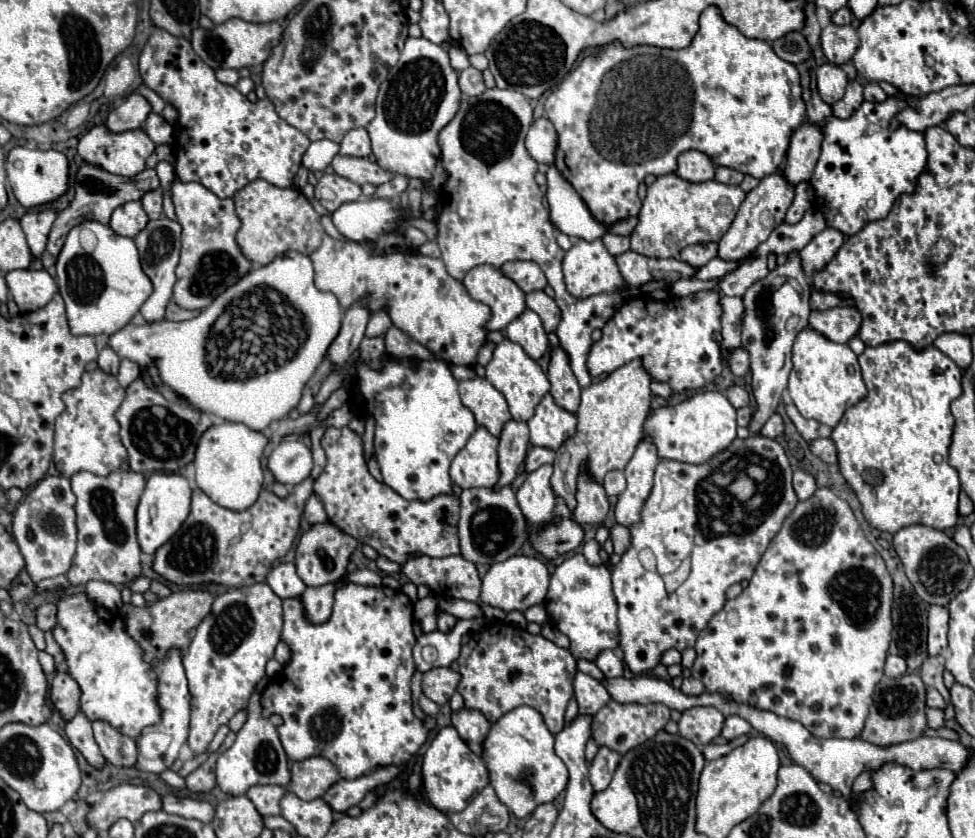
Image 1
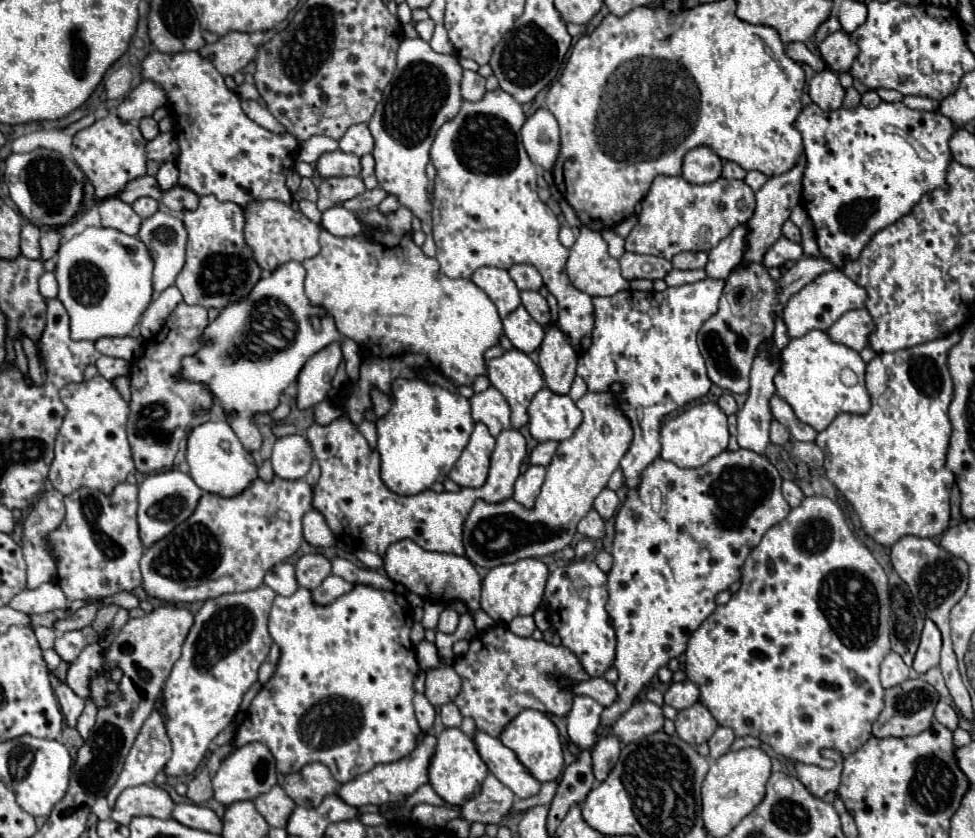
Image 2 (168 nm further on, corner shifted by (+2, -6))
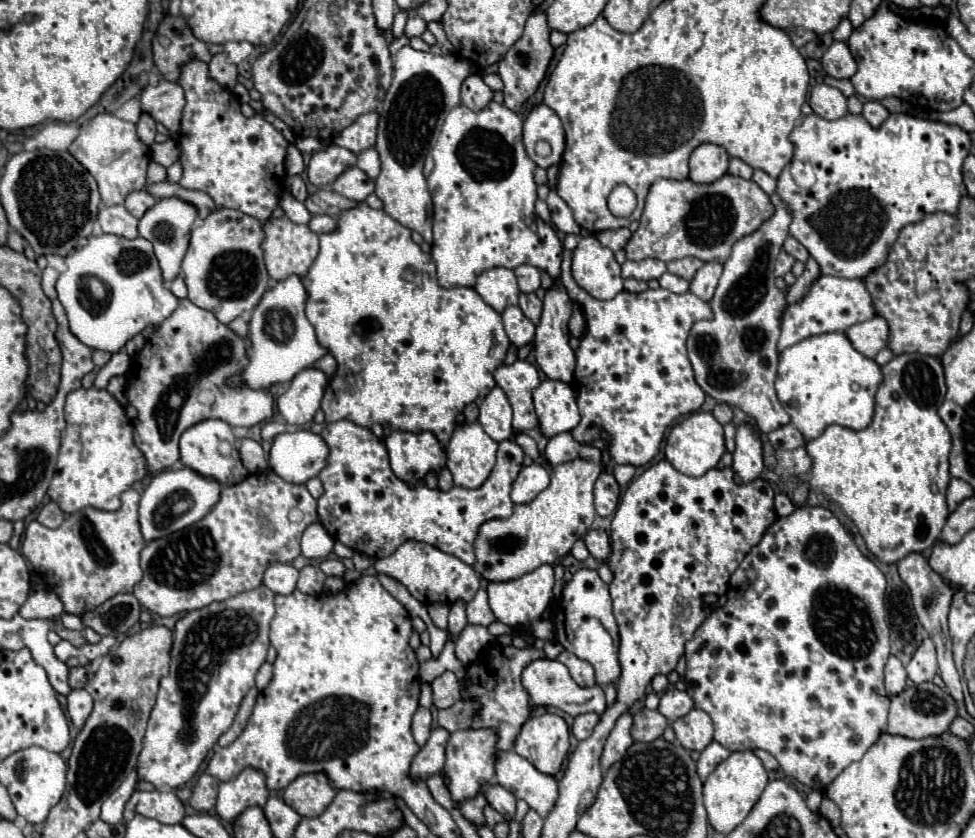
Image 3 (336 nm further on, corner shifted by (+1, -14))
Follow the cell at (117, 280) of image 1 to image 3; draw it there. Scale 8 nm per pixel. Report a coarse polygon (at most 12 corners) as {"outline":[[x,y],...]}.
{"outline":[[90,236],[56,282],[110,354],[178,306],[152,244]]}

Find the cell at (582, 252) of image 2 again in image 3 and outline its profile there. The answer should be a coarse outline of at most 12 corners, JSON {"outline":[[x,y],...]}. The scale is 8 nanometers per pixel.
{"outline":[[594,234],[572,256],[574,280],[598,300],[624,290],[614,252]]}

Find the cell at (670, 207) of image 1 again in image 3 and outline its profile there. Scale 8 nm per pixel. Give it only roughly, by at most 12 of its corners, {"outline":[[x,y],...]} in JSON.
{"outline":[[658,178],[628,260],[726,262],[774,214],[752,180]]}

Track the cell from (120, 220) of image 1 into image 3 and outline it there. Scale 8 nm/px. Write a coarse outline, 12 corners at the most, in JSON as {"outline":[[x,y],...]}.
{"outline":[[104,206],[98,222],[106,234],[138,236],[138,218],[124,206]]}

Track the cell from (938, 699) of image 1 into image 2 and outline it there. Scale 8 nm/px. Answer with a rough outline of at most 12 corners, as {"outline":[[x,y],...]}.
{"outline":[[947,702],[935,706],[935,720],[955,730],[957,712]]}

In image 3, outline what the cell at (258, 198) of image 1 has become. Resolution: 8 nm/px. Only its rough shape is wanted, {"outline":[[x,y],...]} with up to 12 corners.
{"outline":[[286,218],[264,224],[268,274],[304,278],[318,234]]}

